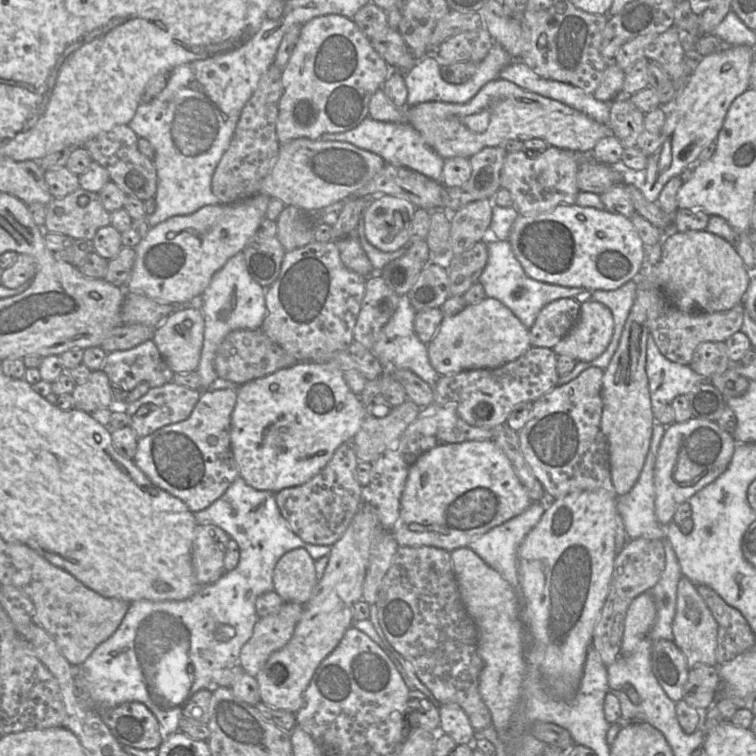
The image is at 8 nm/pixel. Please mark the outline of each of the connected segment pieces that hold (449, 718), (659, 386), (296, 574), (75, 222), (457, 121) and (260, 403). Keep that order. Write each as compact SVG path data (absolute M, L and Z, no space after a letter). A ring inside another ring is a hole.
M441 704L439 730L450 736L457 745L473 745L475 730L463 709L458 705Z
M650 333L646 346L646 373L655 421L661 407L670 405L678 395L687 395L694 386L709 381L689 365L667 359L658 349Z
M294 548L278 560L273 571L273 588L283 602L304 605L317 584L315 560L304 548Z
M81 187L62 198L53 198L45 208L45 224L42 227L44 232L60 233L73 239L92 240L98 229L111 225L110 213L104 208L99 194Z
M501 78L488 82L471 100L462 104L430 101L397 107L388 100L382 86L369 101L369 116L381 122L411 125L443 159L470 158L485 147L498 147L507 140L530 139L541 139L550 147L587 156L600 139L612 135L608 124L598 123L559 101L529 92Z
M299 362L239 385L230 431L239 477L255 489L273 493L302 485L326 466L343 442L352 440L366 415L364 404L347 386L343 371L332 363Z

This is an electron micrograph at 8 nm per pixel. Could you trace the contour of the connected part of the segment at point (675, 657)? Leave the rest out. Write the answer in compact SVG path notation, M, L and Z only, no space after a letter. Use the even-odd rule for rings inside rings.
M673 641L652 642L651 668L666 695L674 702L682 700L690 669L684 654Z

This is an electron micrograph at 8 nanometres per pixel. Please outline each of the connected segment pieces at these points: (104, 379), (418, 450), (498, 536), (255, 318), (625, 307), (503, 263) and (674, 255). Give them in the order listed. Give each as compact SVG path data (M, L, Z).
M103 369L92 371L85 383L76 384L71 395L74 408L86 413L114 405L109 378Z
M431 404L427 407L421 408L417 418L409 424L397 440L396 444L385 450L378 459L370 463L372 465L371 478L369 484L365 486L363 494L361 494L361 504L363 500L372 505L376 511L376 515L382 529L391 530L399 517L400 498L406 484L409 469L423 453L436 446L444 444L474 440L490 440L492 438L492 434L493 429L491 428L481 428L467 424L458 416L454 408L450 406Z
M532 502L531 505L521 514L507 520L483 535L472 540L468 547L478 554L490 567L495 569L506 579L509 584L519 589L518 579L518 549L526 535L539 522L544 513L546 504Z
M239 252L213 275L210 284L197 300L205 322L203 347L196 369L201 379L200 390L202 392L209 389L210 385L218 378L214 369L214 358L218 346L226 335L237 329L255 330L261 328L266 315L266 289L250 275L245 256Z
M631 280L615 290L590 291L592 293L591 300L604 304L612 313L614 322L612 338L600 356L589 362L577 362L571 372L559 377L558 385L567 384L587 368L598 367L603 370L607 368L618 347L625 321L636 299L636 289L636 284Z
M508 241L488 242L487 249L488 260L478 279L486 297L495 298L507 306L528 329L534 324L538 313L546 304L560 298L573 298L578 293L589 291L584 287L564 287L530 278L513 254Z
M696 230L664 235L659 262L659 286L667 300L682 311L726 311L742 304L751 278L742 258L724 238Z

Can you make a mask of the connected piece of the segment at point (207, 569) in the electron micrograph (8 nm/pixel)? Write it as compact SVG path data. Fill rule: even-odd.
M197 524L191 551L194 574L200 586L216 582L224 573L229 535L215 524Z

